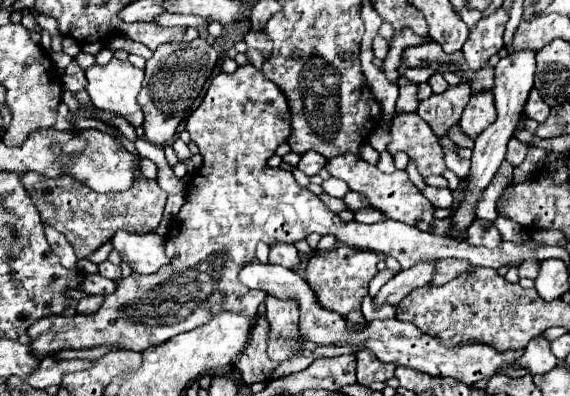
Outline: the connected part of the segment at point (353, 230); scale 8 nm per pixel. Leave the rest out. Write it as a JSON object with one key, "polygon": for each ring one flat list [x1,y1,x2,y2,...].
{"polygon":[[251,65,239,67,231,75,219,73,211,81,205,99,187,119,187,131,191,135,191,141,201,151,203,165,197,171,197,179,195,179,195,173,191,175,191,179,187,183,185,203,183,203,181,211,177,213,177,217,173,219,171,229,167,233,167,255,171,257,169,269,165,265,155,275,131,273,129,277,119,279,117,291,105,295,103,305,95,313,87,313,87,315,77,313,73,317,53,315,53,317,41,319,37,325,31,325,31,329,27,331,31,337,29,347,39,361,45,359,47,355,61,351,61,349,85,349,85,347,99,347,99,345,107,345,109,349,145,351,149,347,155,347,155,345,169,341,171,337,175,337,183,331,195,329,197,325,203,325,205,321,209,321,209,307,215,305,217,301,225,301,225,309,241,311,247,317,255,317,257,307,265,299,265,293,253,291,247,285,243,285,239,281,237,273,241,271,241,265,245,265,245,261,249,257,255,257,255,245,259,241,265,241,267,245,271,245,273,241,295,243,299,239,305,239,309,233,335,235,337,241,341,241,349,247,373,249,373,251,383,253,387,257,395,257,399,261,401,269,409,269,409,265,413,265,421,259,447,259,447,257,467,259,475,267,491,267,491,269,499,269,499,267,507,267,507,265,519,267,527,259,537,261,537,249,545,247,543,243,537,243,537,241,527,241,527,243,501,241,501,245,495,249,485,249,485,247,473,249,473,247,465,245,465,241,453,241,449,237,425,233,417,227,411,227,411,225,405,225,405,223,393,221,393,219,387,219,387,221,375,223,375,225,363,225,359,221,343,223,337,217,337,213,327,209,315,193,299,187,291,173,267,167,269,157,275,154,279,145,288,140,291,133,291,115,289,115,287,99,281,93,281,89,275,83,271,83,269,79,265,79,263,73]]}

